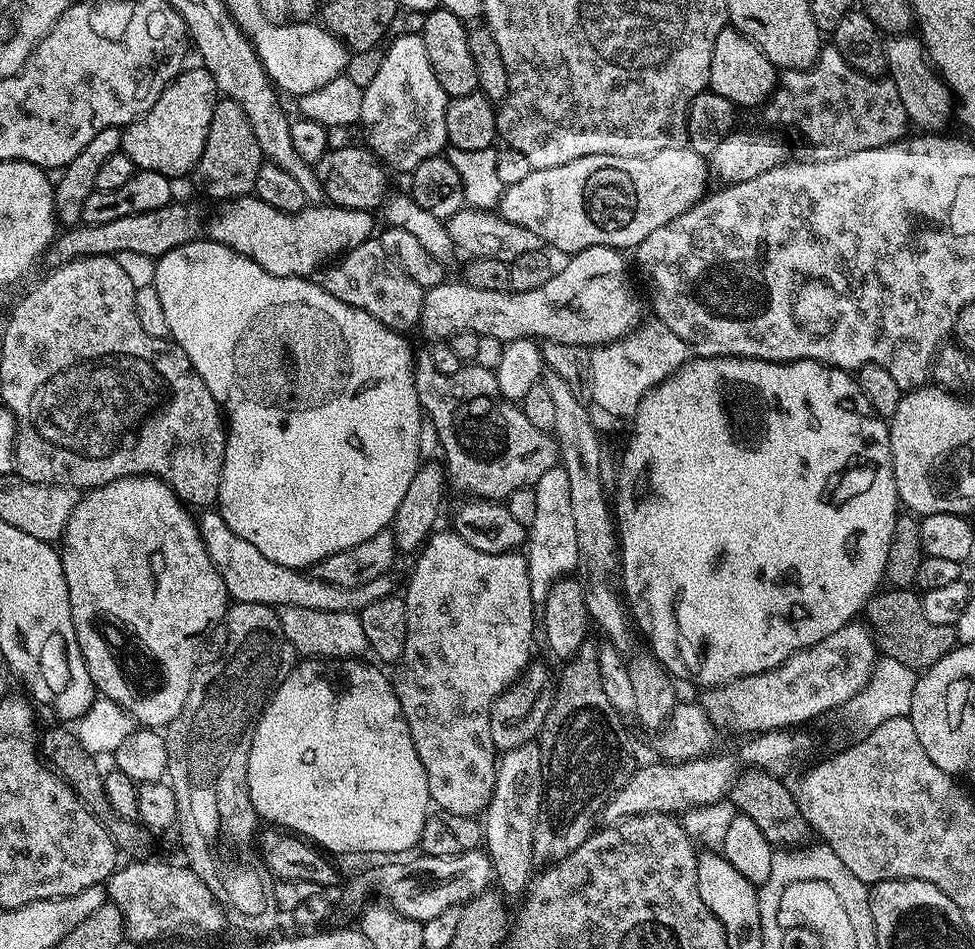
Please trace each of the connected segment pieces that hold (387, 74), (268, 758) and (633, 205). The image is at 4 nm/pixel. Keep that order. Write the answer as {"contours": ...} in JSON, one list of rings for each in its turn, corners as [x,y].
{"contours":[[[[418,35],[395,37],[389,48],[383,49],[382,66],[374,82],[366,86],[362,98],[360,124],[368,135],[367,147],[371,148],[389,169],[410,174],[426,158],[434,158],[445,151],[446,110],[449,96],[434,78],[434,66],[426,55],[426,42]]],[[[304,658],[293,667],[278,690],[268,701],[264,712],[256,723],[254,742],[250,746],[248,759],[248,789],[250,802],[254,806],[257,817],[261,821],[269,820],[269,825],[280,830],[287,830],[317,846],[325,853],[332,852],[408,852],[419,845],[422,826],[430,811],[430,797],[426,770],[422,766],[422,758],[418,758],[418,750],[414,746],[414,738],[410,734],[410,726],[402,714],[402,706],[398,702],[393,681],[388,680],[379,672],[381,669],[375,663],[363,664],[360,658],[351,660],[321,660],[319,658]]],[[[693,148],[658,150],[649,156],[611,156],[590,154],[562,166],[533,168],[522,182],[505,187],[498,205],[498,214],[514,226],[526,226],[549,249],[575,254],[590,246],[606,246],[617,250],[634,250],[658,226],[666,226],[678,214],[686,214],[700,203],[709,191],[710,169],[708,161]]]]}

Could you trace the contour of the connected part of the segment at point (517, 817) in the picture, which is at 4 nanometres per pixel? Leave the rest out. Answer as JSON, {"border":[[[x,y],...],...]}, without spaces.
{"border":[[[539,743],[523,744],[503,753],[496,765],[496,785],[492,797],[482,813],[482,844],[492,860],[495,883],[505,897],[523,897],[534,879],[534,826],[543,797],[542,754]]]}

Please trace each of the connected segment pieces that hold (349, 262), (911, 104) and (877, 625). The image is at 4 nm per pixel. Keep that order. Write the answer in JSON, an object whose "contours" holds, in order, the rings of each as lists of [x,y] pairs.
{"contours":[[[[369,238],[345,252],[335,263],[319,273],[318,283],[327,292],[334,294],[334,298],[366,310],[366,314],[382,322],[384,328],[393,328],[395,332],[408,334],[411,328],[415,329],[419,325],[425,289],[392,261],[390,254],[382,250],[379,239]]],[[[892,34],[884,41],[884,53],[886,54],[886,62],[888,63],[886,72],[894,82],[894,86],[898,86],[898,95],[902,98],[902,106],[906,106],[906,114],[909,121],[913,125],[916,124],[917,129],[923,130],[928,134],[936,134],[947,126],[951,120],[954,120],[954,97],[948,85],[940,78],[940,73],[932,67],[925,51],[924,41],[916,34]]],[[[889,587],[888,592],[884,591],[877,591],[875,596],[871,596],[864,606],[863,615],[872,629],[872,635],[876,637],[877,649],[887,659],[902,662],[902,666],[923,670],[946,658],[946,654],[957,647],[955,627],[931,623],[922,611],[920,596],[912,588]]]]}

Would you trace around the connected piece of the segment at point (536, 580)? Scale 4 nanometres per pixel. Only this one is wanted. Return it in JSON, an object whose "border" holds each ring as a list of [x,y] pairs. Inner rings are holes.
{"border":[[[560,464],[546,470],[532,487],[536,509],[534,522],[526,530],[528,541],[524,553],[530,578],[531,602],[536,608],[544,606],[554,582],[571,575],[578,567],[578,541],[569,487],[566,470]]]}

